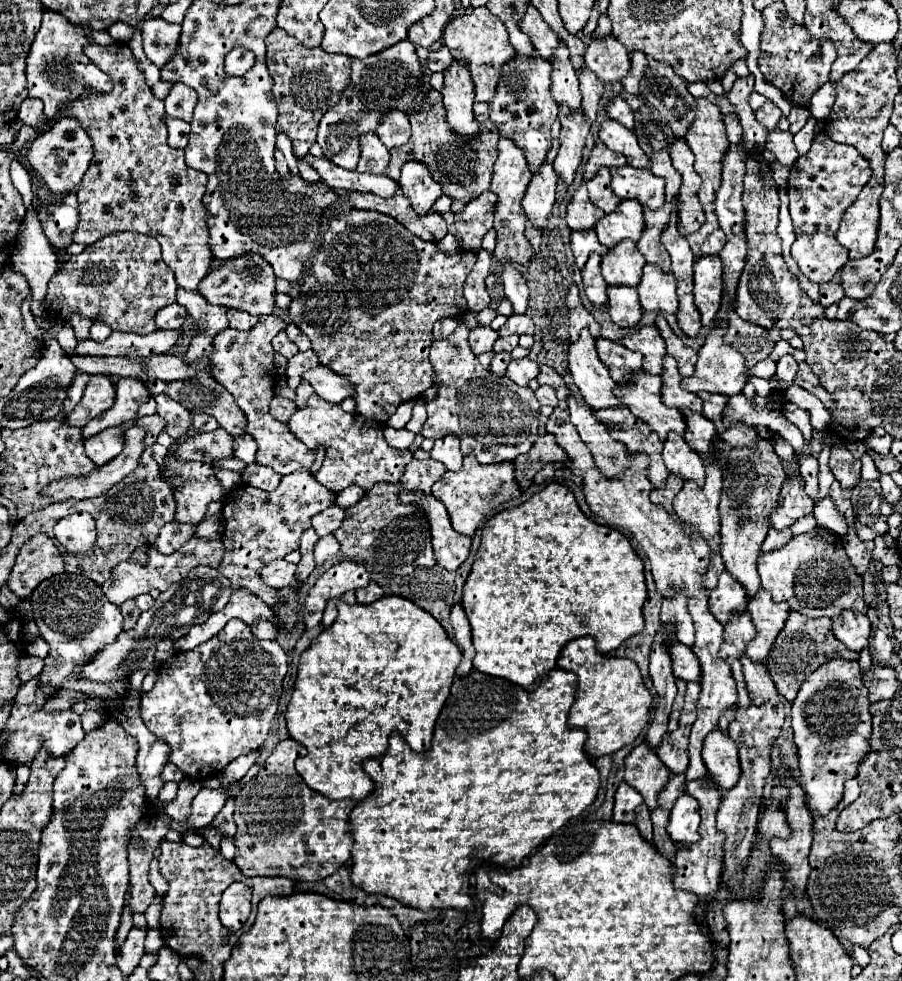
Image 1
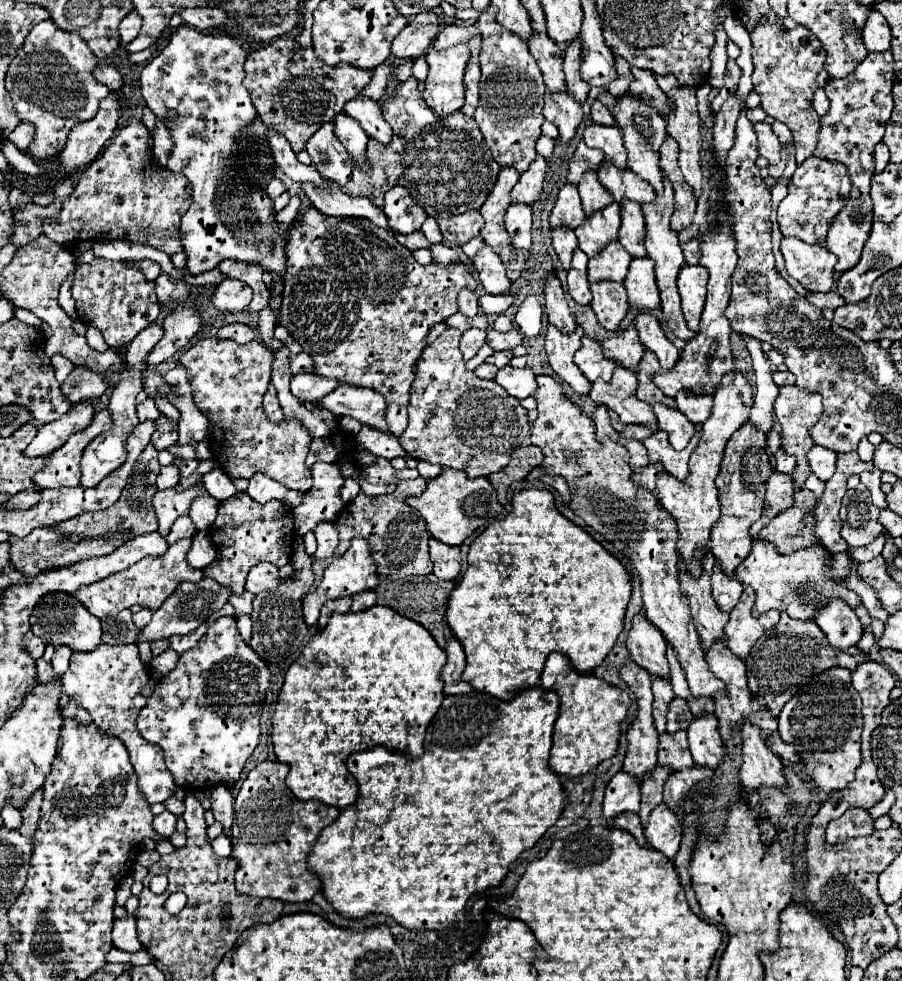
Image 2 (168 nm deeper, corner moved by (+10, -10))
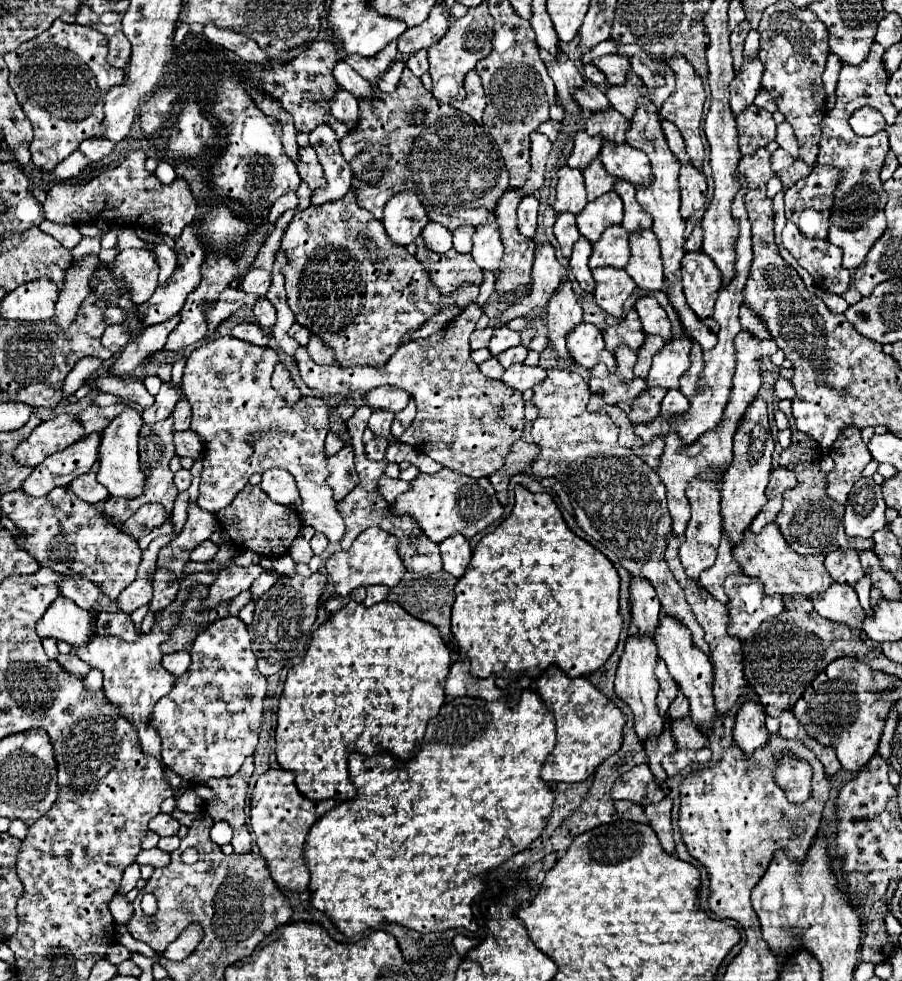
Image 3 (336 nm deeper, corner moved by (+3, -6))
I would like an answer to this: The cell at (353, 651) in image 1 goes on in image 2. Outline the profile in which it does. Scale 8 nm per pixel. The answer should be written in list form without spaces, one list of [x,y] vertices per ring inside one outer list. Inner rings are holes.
[[[374,605],[360,613],[332,613],[328,625],[306,643],[302,655],[286,671],[272,715],[274,753],[280,763],[290,765],[286,785],[296,799],[316,799],[336,809],[352,805],[358,797],[358,787],[346,771],[346,759],[354,751],[384,745],[388,751],[422,755],[426,727],[444,699],[440,681],[444,663],[446,653],[436,645],[434,637],[420,623],[398,615],[390,607]]]

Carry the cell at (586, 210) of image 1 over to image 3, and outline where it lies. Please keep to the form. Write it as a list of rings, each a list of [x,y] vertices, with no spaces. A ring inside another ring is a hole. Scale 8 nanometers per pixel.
[[[561,167],[559,169],[559,183],[557,183],[557,199],[555,199],[555,213],[573,213],[579,215],[587,205],[585,197],[585,183],[579,169]]]

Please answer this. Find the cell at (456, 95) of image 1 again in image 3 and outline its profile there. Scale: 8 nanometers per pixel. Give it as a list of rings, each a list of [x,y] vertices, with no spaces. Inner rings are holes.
[[[481,3],[469,9],[465,17],[455,19],[447,29],[445,37],[429,49],[429,73],[433,77],[431,93],[437,101],[453,103],[465,99],[463,79],[471,69],[475,69],[477,61],[491,51],[491,37],[493,37],[493,17],[487,11],[487,3]]]

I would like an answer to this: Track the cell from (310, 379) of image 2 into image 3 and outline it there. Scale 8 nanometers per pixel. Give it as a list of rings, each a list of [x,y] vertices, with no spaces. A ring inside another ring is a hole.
[[[469,303],[467,309],[447,323],[441,331],[427,339],[415,339],[397,349],[389,359],[387,367],[349,367],[339,369],[337,365],[317,365],[299,347],[295,353],[301,379],[309,389],[317,389],[325,395],[359,397],[379,385],[395,385],[405,389],[417,403],[417,417],[411,427],[399,437],[401,443],[413,445],[415,449],[429,455],[433,461],[447,469],[469,477],[489,477],[493,471],[503,467],[513,443],[523,437],[525,413],[521,391],[507,387],[503,381],[485,377],[469,357],[469,335],[475,329],[475,321],[483,315],[477,303]]]

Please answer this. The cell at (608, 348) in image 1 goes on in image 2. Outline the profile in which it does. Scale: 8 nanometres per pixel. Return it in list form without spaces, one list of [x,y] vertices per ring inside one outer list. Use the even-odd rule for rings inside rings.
[[[586,335],[582,337],[582,345],[574,355],[574,363],[578,365],[578,369],[584,373],[588,381],[596,381],[596,379],[610,381],[612,371],[616,369],[616,361],[606,359],[600,343]]]

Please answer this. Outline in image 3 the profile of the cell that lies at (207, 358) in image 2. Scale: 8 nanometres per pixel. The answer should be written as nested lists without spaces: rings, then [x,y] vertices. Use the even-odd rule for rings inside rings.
[[[217,337],[205,341],[201,347],[193,349],[187,357],[181,389],[191,403],[191,429],[197,431],[207,441],[207,451],[203,457],[203,475],[199,485],[197,505],[209,513],[217,513],[225,509],[233,497],[247,485],[253,473],[263,473],[271,467],[279,467],[289,471],[301,493],[301,521],[311,525],[315,531],[323,533],[329,543],[339,543],[345,535],[343,517],[337,511],[337,501],[333,499],[333,491],[327,485],[327,467],[325,467],[325,435],[329,433],[329,405],[319,397],[299,399],[295,405],[283,403],[277,391],[271,387],[271,373],[279,363],[279,355],[271,347],[255,347],[253,343],[239,341],[235,337]]]

